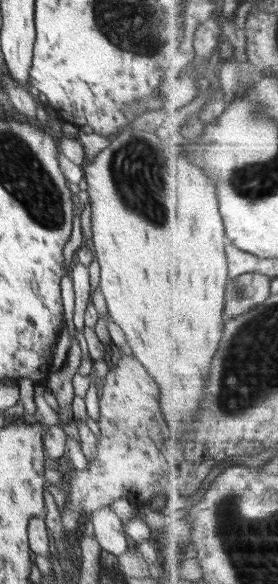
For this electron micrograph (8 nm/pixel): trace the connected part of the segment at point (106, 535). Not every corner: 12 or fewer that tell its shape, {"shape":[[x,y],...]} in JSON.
{"shape":[[110,506],[88,513],[97,541],[119,556],[128,550]]}

